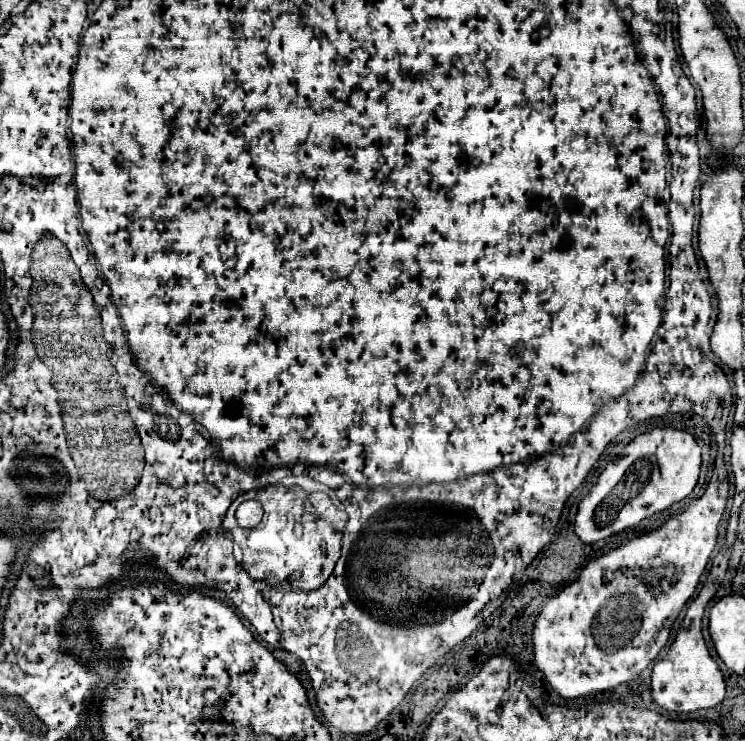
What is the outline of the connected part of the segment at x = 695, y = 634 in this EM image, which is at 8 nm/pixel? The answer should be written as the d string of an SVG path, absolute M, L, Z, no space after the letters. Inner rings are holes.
M713 566L709 576L717 576L715 582L707 582L705 588L699 592L699 596L689 604L687 614L683 618L683 624L669 648L669 652L659 658L651 672L651 696L653 700L669 712L695 712L703 708L713 708L725 698L725 680L717 666L717 662L709 656L707 644L701 634L701 618L707 602L713 596L713 588L717 588L725 576L725 566Z

